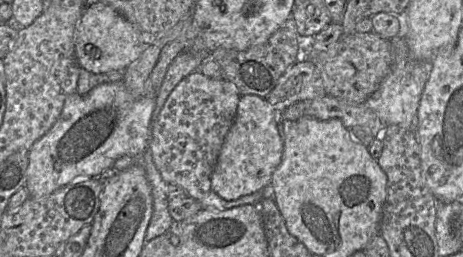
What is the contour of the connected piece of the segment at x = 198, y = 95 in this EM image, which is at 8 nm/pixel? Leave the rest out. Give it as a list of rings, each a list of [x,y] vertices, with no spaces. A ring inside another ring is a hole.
[[[199,70],[178,83],[153,123],[149,143],[153,162],[167,184],[182,187],[196,200],[211,190],[211,174],[235,119],[240,97],[235,85],[227,79],[212,79]]]

